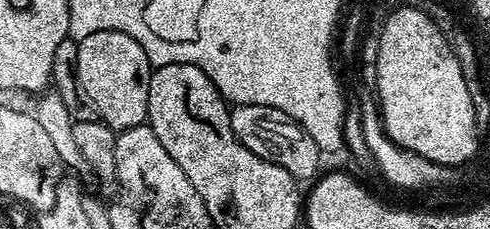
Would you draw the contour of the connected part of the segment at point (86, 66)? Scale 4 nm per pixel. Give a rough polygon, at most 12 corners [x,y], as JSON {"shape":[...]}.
{"shape":[[134,36],[79,39],[80,93],[117,132],[148,120],[154,67]]}

